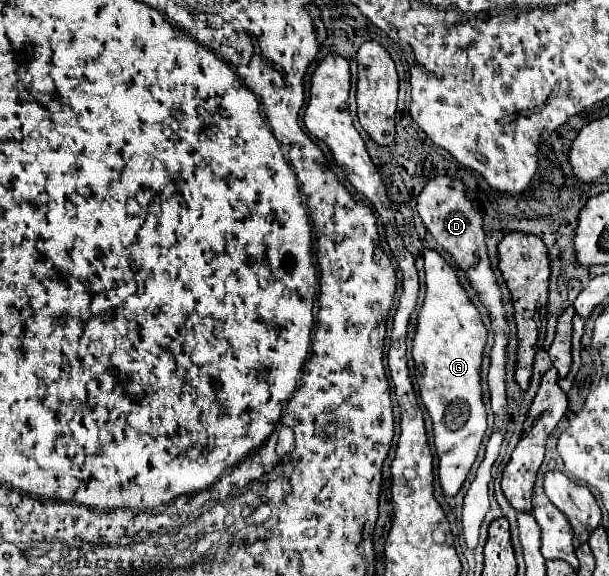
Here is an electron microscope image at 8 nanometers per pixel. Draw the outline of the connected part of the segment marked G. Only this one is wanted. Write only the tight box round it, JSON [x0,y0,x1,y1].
[412,251,488,497]

